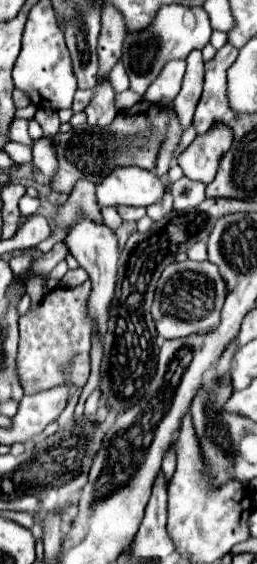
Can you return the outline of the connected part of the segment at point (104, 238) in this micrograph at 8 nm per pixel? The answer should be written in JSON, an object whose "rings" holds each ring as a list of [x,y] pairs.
{"rings":[[[80,216],[76,224],[72,224],[66,232],[64,240],[70,248],[70,254],[78,260],[78,264],[88,272],[90,282],[92,282],[92,294],[88,300],[88,314],[92,320],[92,326],[96,332],[104,332],[106,328],[106,314],[110,308],[110,300],[114,296],[114,286],[116,286],[116,272],[118,272],[118,240],[116,234],[106,228],[104,224],[96,224],[88,216]]]}

